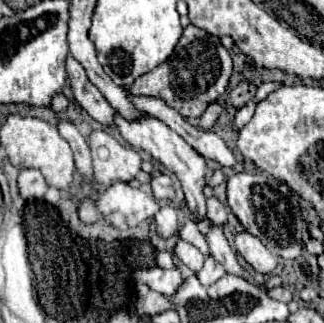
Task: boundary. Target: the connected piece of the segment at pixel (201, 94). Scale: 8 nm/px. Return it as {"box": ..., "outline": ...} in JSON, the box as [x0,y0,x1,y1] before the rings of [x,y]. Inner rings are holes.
{"box":[129,25,231,117],"outline":[[[189,25],[185,27],[179,39],[179,51],[173,51],[173,55],[155,71],[141,75],[129,87],[129,93],[139,97],[163,99],[171,109],[179,111],[179,115],[183,117],[201,117],[203,111],[209,107],[209,103],[215,103],[225,93],[229,77],[231,77],[231,57],[229,57],[229,51],[221,45],[219,37],[213,37],[207,31],[195,25]],[[205,75],[213,75],[211,97],[209,97],[209,83]]]}

